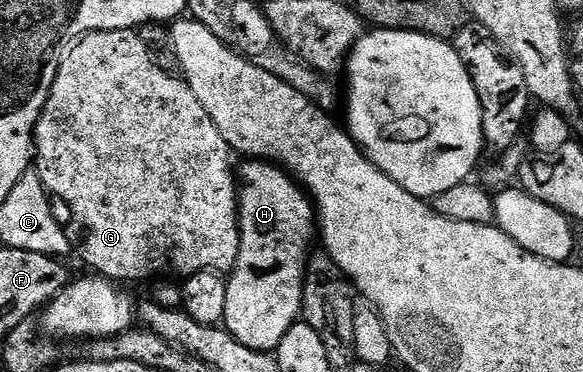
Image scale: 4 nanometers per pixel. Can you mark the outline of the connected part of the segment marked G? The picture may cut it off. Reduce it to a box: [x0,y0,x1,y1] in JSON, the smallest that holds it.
[33,30,239,285]

